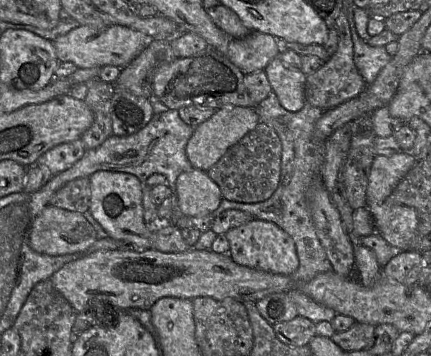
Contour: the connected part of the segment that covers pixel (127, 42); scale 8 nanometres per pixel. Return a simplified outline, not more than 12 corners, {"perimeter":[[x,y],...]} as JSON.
{"perimeter":[[81,25],[52,44],[79,69],[123,68],[148,41],[121,25]]}

